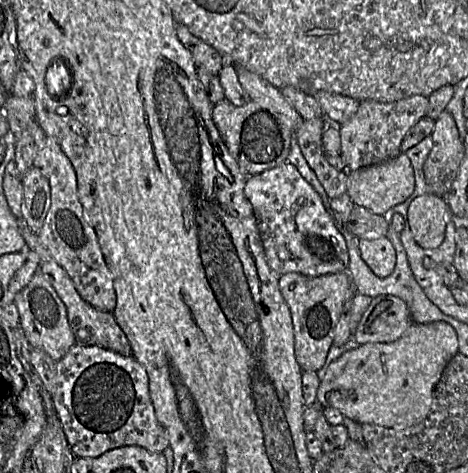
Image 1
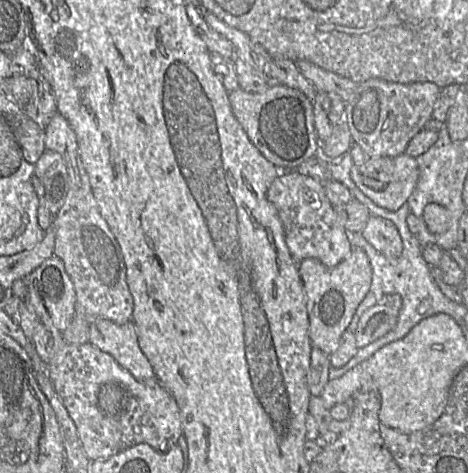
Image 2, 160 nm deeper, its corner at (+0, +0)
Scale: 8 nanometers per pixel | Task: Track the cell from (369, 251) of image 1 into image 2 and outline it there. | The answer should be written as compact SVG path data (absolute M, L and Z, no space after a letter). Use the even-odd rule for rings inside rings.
M370 215L362 236L378 252L389 259L398 258L402 252L402 239L393 222Z

